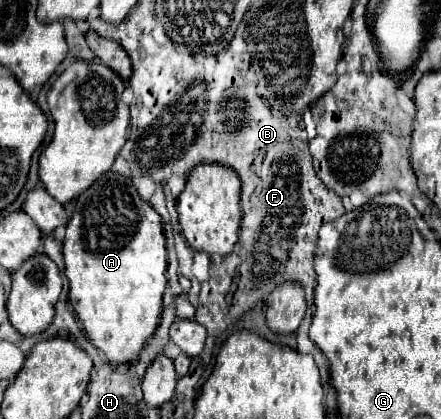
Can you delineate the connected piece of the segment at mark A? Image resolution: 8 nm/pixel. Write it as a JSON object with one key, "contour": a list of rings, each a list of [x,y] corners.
{"contour":[[[107,172],[99,178],[99,182],[95,182],[95,186],[77,198],[75,212],[67,224],[63,258],[65,276],[69,280],[69,302],[91,344],[109,364],[135,362],[161,320],[161,294],[167,286],[167,250],[161,218],[147,202],[141,200],[131,178]]]}

